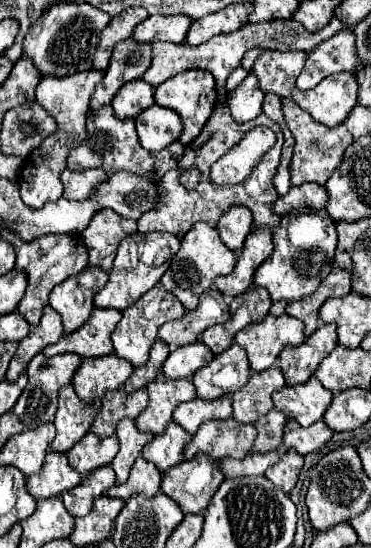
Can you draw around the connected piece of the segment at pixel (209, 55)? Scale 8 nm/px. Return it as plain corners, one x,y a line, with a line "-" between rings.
336,17
324,29
320,29
316,33
308,33
302,25
296,25
296,21
292,21
292,19
276,19
276,21
268,21
268,23
246,23
238,31
232,31
232,33
226,33
226,35
216,35
210,41
198,45
198,47
190,47
188,43
174,45
174,43
156,41
156,43
152,43
152,51
154,51
152,67
144,73
142,79
146,83
150,83
152,87
158,87
160,83
164,83
166,79
170,79
176,73
182,73
182,71
188,71
188,69
206,69
214,75
214,79
218,83
218,99
224,101
226,99
226,91
224,91
226,77
230,75
230,71
240,67
240,61
242,61
242,57
248,49
262,45
264,49
272,49
272,51
310,51
318,43
322,43
322,41
330,39
332,35
340,33
342,29
348,29
348,27

